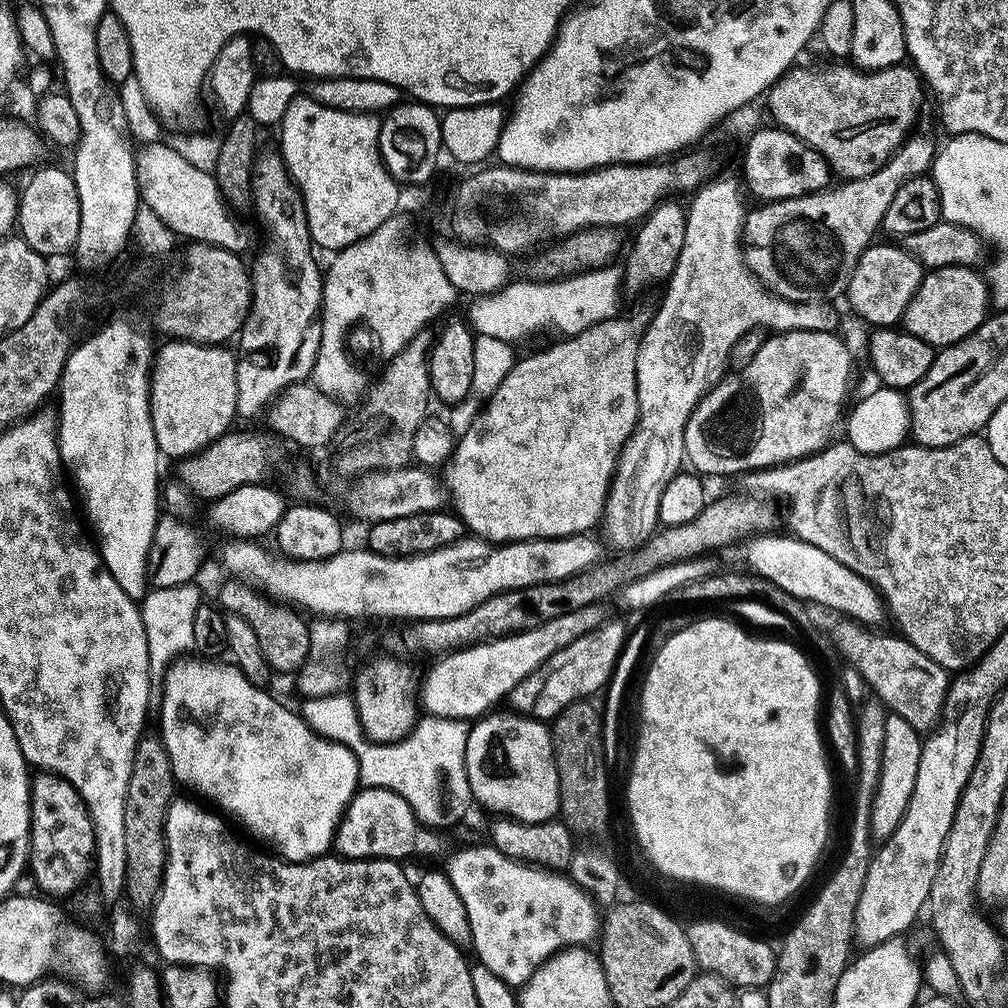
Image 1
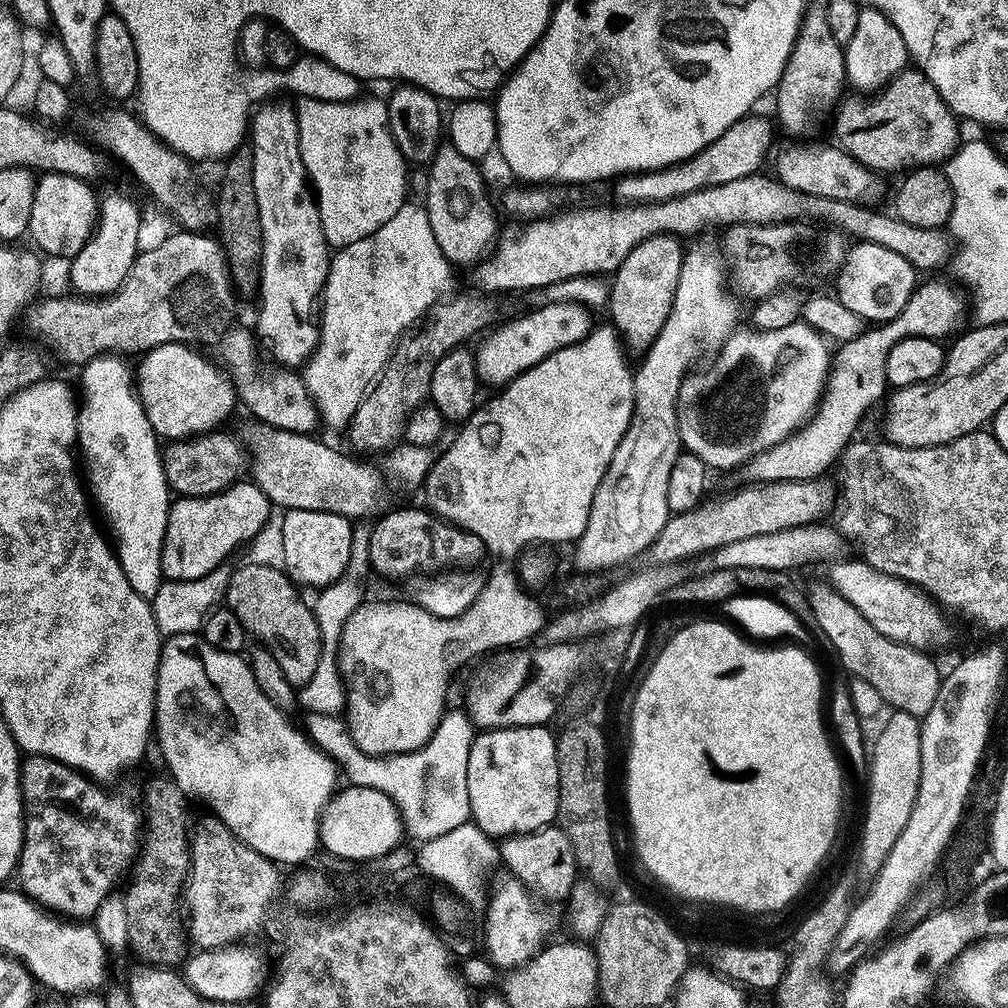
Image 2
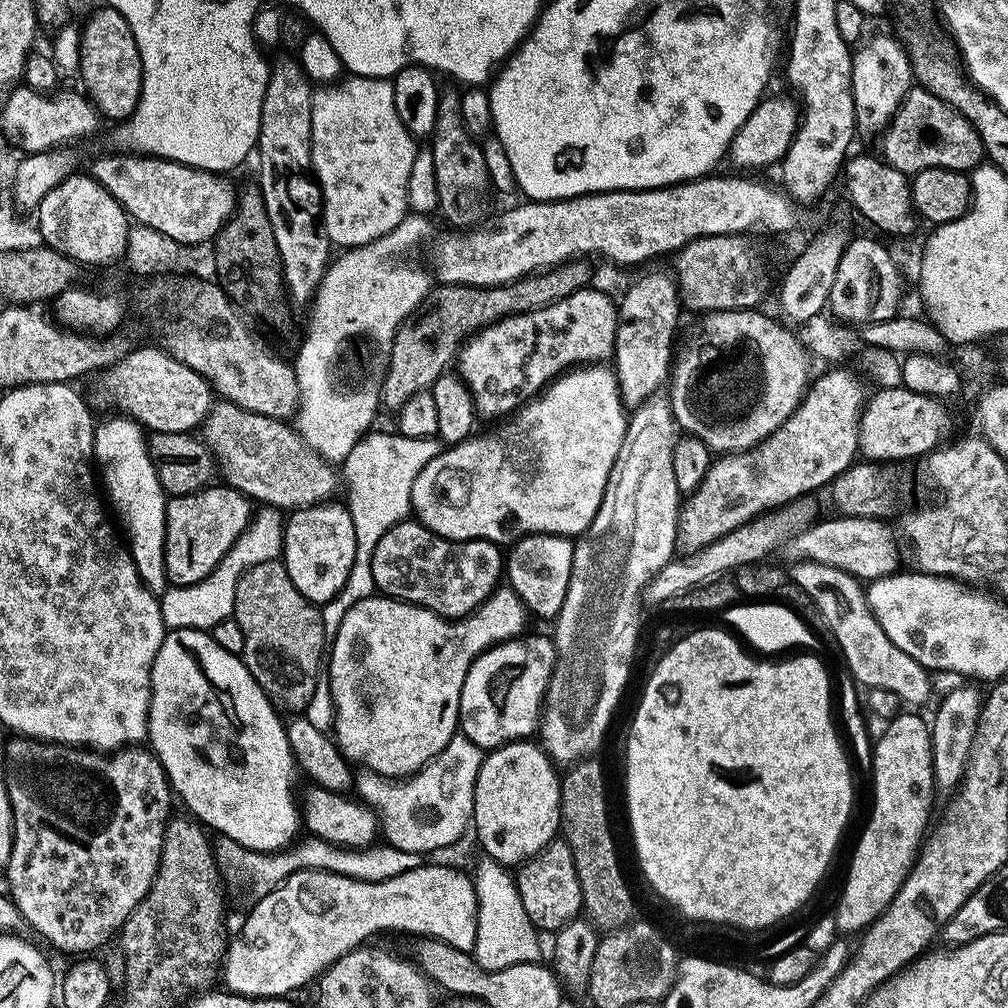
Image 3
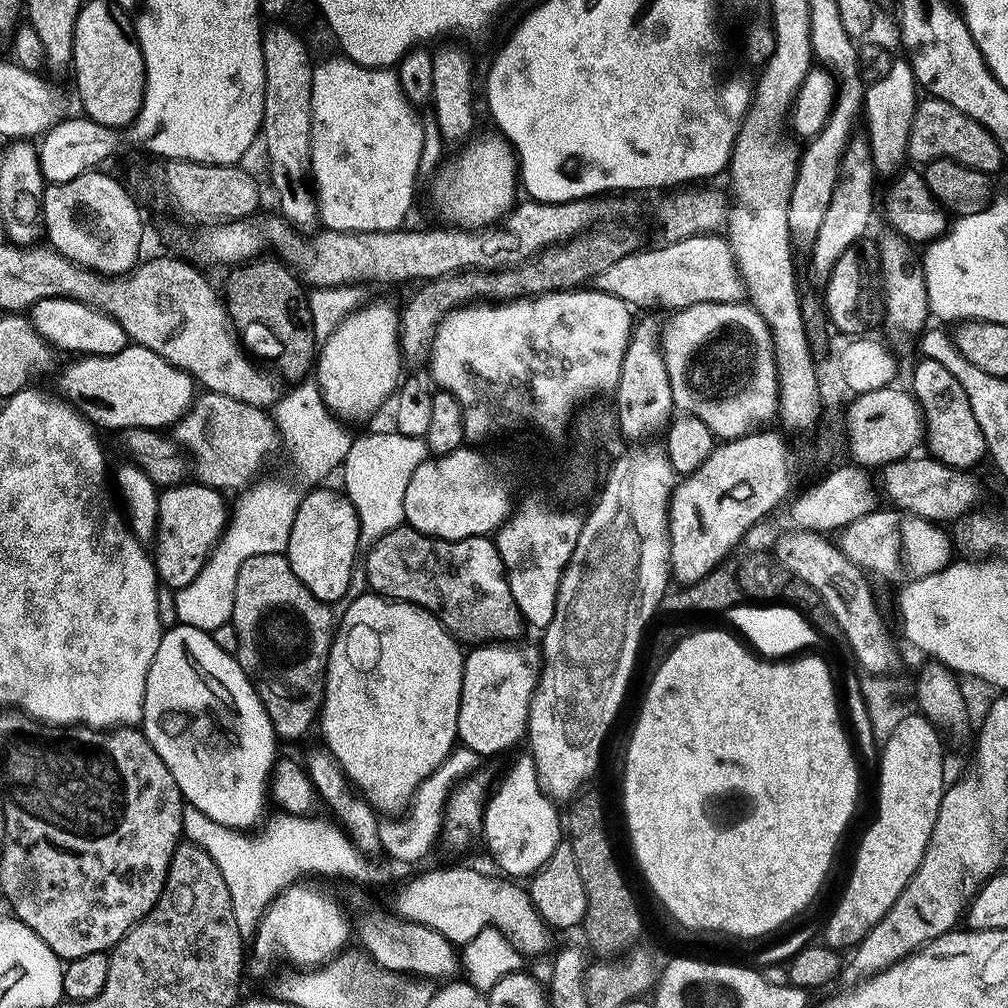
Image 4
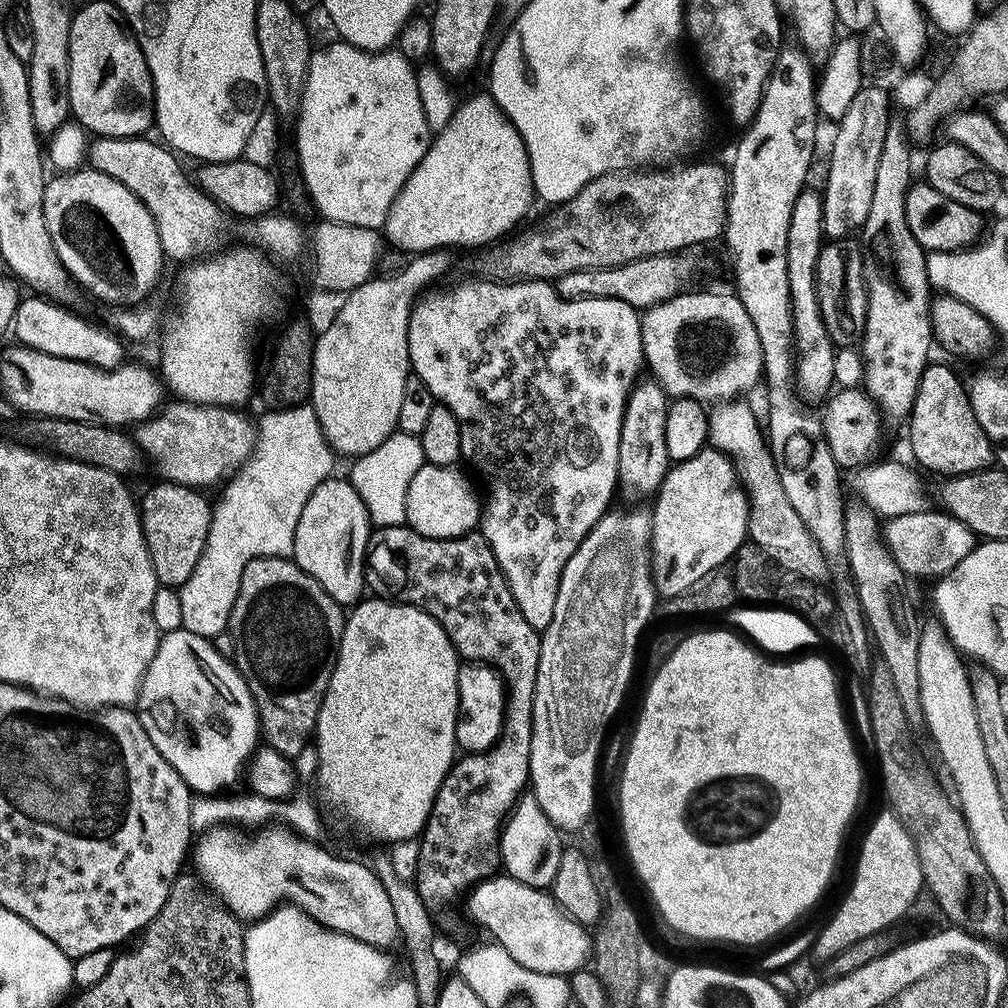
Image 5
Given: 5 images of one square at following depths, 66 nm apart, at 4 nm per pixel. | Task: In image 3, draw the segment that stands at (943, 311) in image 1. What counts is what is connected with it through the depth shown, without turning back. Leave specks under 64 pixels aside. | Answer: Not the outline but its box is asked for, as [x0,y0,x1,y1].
[677,367,868,554]

